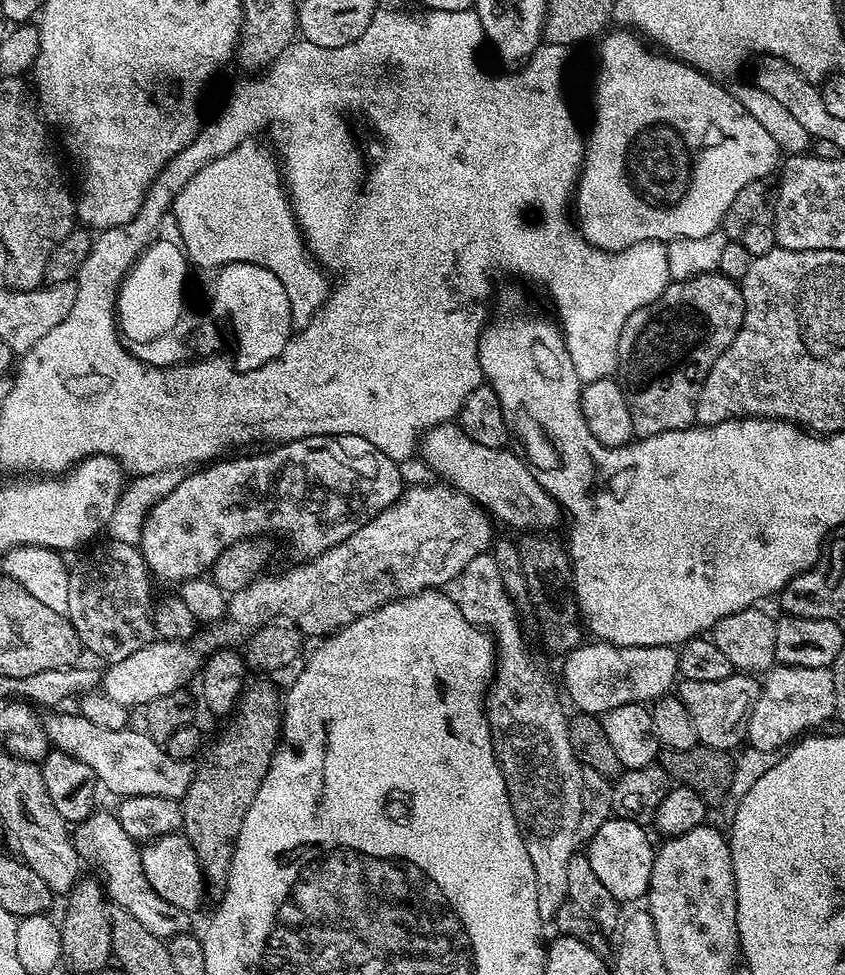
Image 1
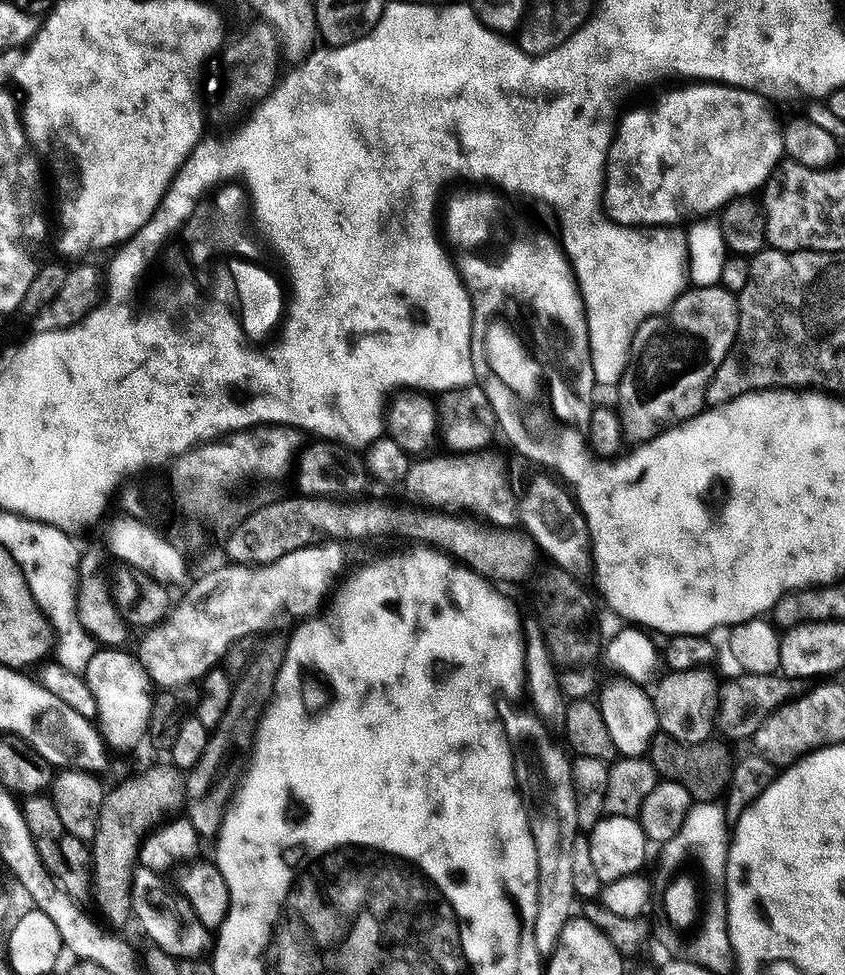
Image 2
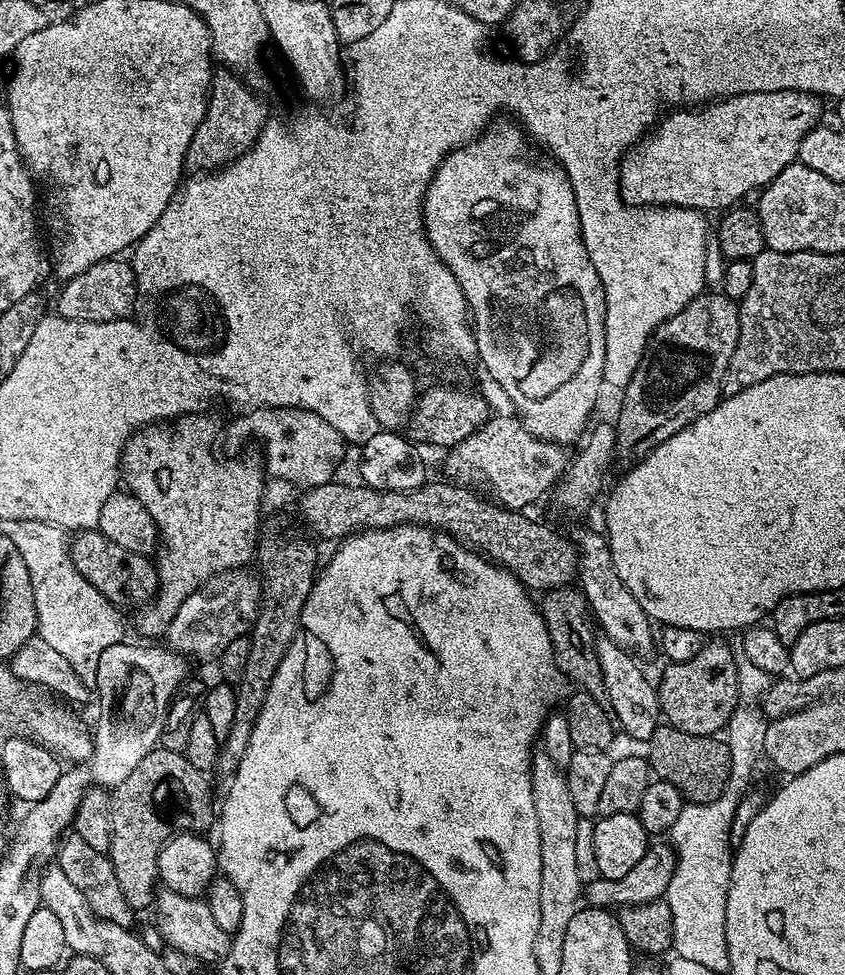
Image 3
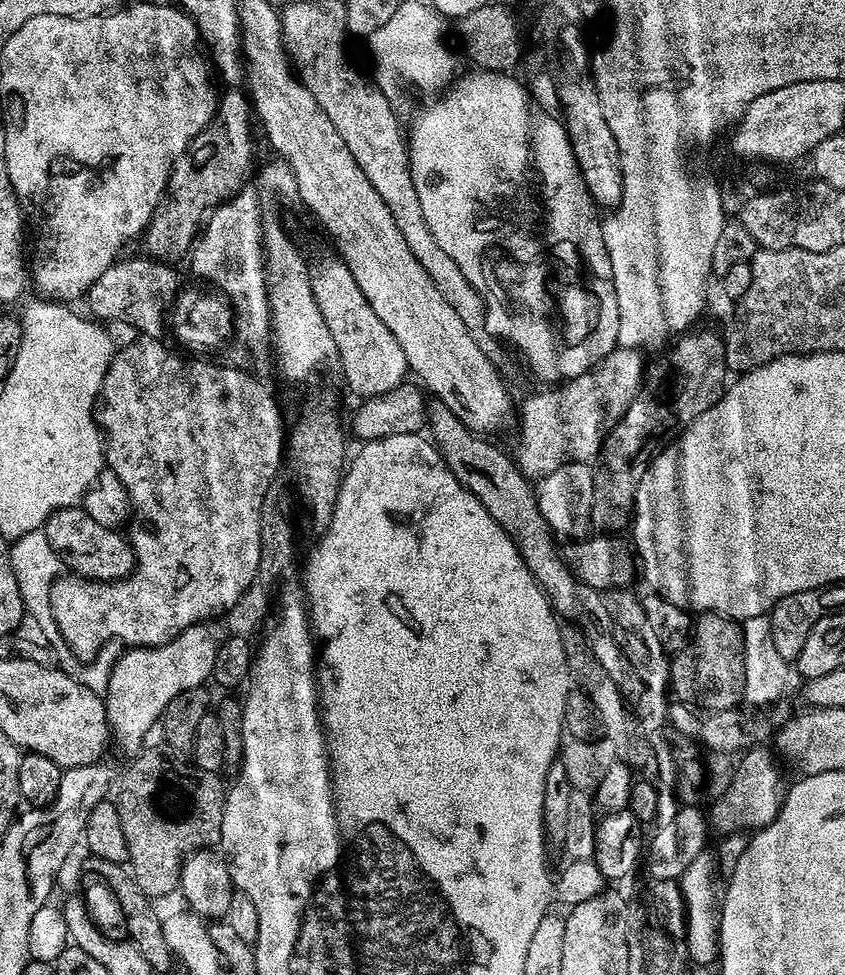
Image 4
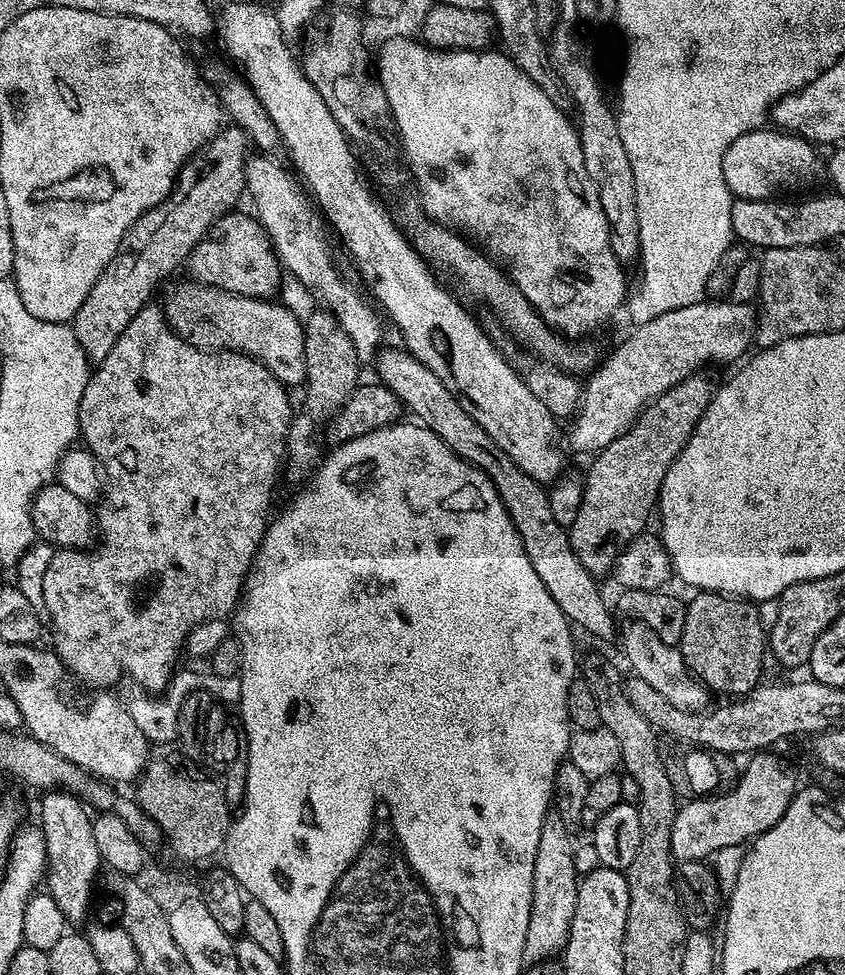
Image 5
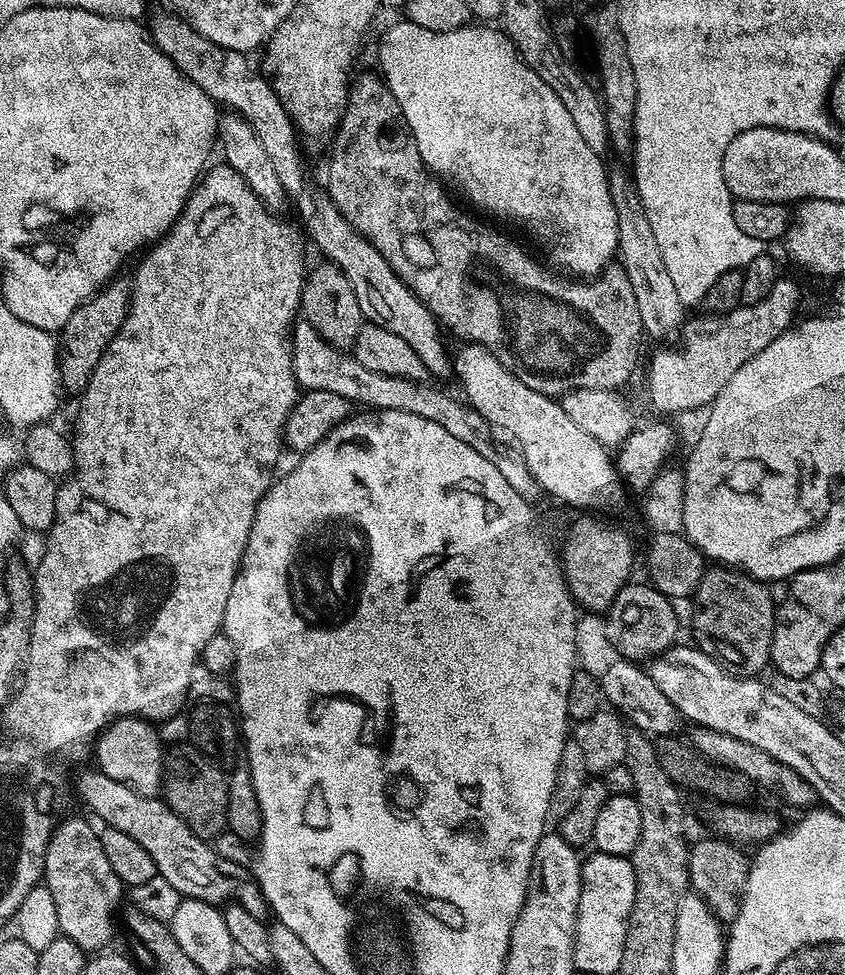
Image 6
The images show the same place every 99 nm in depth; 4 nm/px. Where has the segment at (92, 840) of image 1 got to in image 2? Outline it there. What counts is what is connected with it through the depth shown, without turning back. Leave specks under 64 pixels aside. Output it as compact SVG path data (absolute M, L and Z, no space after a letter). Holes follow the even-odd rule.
M140 866L135 869L132 877L132 916L152 939L149 941L166 954L177 958L203 957L213 943L213 933L199 921L190 902L175 887L164 885L164 879L161 873L149 868Z

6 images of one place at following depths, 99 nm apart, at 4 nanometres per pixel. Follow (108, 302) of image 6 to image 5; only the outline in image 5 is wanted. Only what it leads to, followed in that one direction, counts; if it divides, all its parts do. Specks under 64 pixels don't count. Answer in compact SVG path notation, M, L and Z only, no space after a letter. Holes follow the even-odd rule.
M221 127L212 139L180 167L176 185L166 199L146 210L122 234L114 258L102 270L90 294L78 306L70 323L86 358L93 365L100 365L114 350L114 342L126 330L132 318L149 303L156 282L176 272L184 259L195 253L196 248L209 235L210 229L225 212L237 207L240 195L245 195L244 166L250 159L250 141L241 128Z

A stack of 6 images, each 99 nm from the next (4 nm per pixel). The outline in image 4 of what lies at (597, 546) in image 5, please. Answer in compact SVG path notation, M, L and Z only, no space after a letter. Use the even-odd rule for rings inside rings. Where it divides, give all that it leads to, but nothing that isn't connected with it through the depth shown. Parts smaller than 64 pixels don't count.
M699 328L677 335L667 345L668 353L653 368L651 365L645 371L640 393L634 402L630 402L626 414L622 414L619 422L608 431L594 464L593 529L616 534L619 528L629 527L640 479L654 457L659 456L685 428L706 414L706 410L710 410L710 406L718 403L724 395L730 376L724 337L719 331Z

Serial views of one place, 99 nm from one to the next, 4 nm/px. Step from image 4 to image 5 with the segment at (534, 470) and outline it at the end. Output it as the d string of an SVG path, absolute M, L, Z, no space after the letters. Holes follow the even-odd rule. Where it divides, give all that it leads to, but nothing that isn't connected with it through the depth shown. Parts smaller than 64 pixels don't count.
M705 298L697 304L658 314L658 318L650 322L635 325L624 344L618 345L605 362L603 359L599 367L587 377L588 384L586 380L583 385L580 407L571 421L572 429L568 432L573 450L589 454L602 451L640 417L647 404L689 376L699 373L703 364L728 364L731 360L738 359L748 347L753 347L757 323L758 312L752 304L734 304L720 298Z

